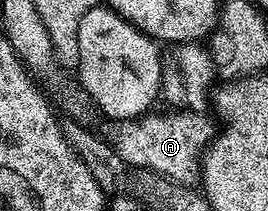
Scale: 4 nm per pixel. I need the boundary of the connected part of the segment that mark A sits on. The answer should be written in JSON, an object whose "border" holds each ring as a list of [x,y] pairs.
{"border":[[[189,109],[193,111],[173,111],[171,113],[157,113],[158,111],[151,111],[145,115],[140,115],[137,119],[125,119],[116,122],[112,127],[110,140],[113,142],[112,146],[120,159],[124,162],[127,167],[135,167],[134,169],[153,171],[156,174],[161,175],[163,178],[171,179],[175,183],[178,183],[182,186],[190,186],[200,178],[201,175],[201,161],[200,157],[202,156],[203,151],[206,150],[208,144],[211,143],[211,140],[215,138],[217,134],[217,125],[215,127],[214,123],[203,113],[197,113],[195,109]]]}

